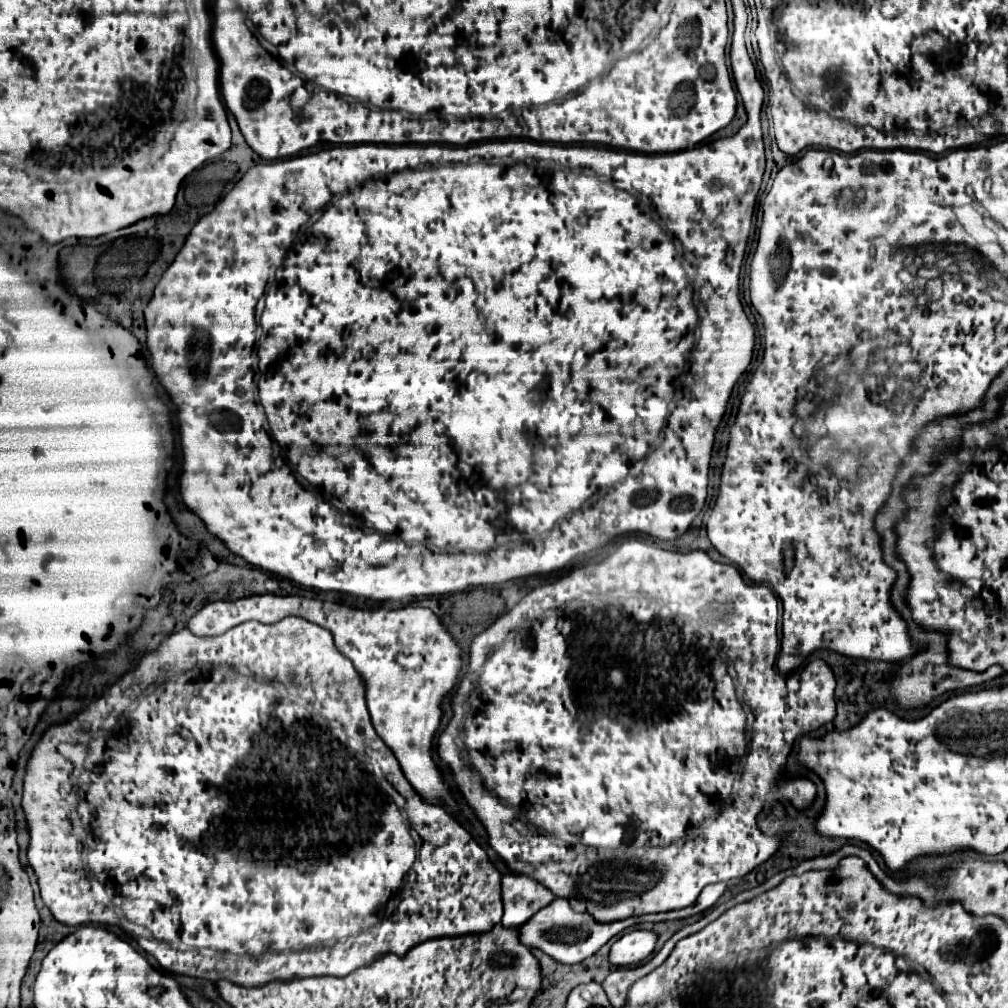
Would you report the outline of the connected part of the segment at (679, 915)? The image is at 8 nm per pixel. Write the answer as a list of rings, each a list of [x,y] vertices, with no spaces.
[[[714,883],[714,885],[708,885],[704,887],[704,891],[698,895],[698,901],[690,907],[684,907],[684,909],[678,909],[678,911],[668,911],[668,913],[660,913],[660,915],[650,915],[650,921],[668,921],[668,919],[684,919],[684,917],[690,917],[690,915],[698,915],[702,911],[706,911],[708,907],[712,907],[720,895],[724,893],[726,889],[726,883]]]

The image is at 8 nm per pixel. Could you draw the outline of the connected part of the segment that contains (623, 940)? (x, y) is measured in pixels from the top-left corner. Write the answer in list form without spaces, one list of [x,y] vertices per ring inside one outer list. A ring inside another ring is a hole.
[[[652,931],[626,933],[610,947],[608,961],[616,967],[636,965],[654,951],[654,945],[656,945],[656,935]]]

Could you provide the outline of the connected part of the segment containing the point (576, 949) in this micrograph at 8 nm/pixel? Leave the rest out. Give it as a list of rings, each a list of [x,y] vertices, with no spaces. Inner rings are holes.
[[[554,899],[548,907],[540,909],[532,919],[528,919],[528,923],[524,923],[524,927],[518,929],[518,935],[520,943],[524,943],[530,949],[544,951],[558,963],[580,963],[586,957],[592,957],[608,939],[612,939],[630,925],[634,925],[632,917],[600,925],[588,913],[574,913],[566,899]]]

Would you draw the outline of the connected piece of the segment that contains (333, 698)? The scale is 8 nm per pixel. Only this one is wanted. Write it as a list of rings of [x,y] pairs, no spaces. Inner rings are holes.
[[[284,617],[282,621],[278,621],[278,623],[274,623],[274,625],[262,625],[262,623],[258,623],[258,621],[246,621],[246,623],[242,623],[242,625],[232,627],[232,629],[226,631],[224,635],[216,635],[216,637],[208,637],[208,639],[200,639],[198,635],[192,635],[188,629],[182,629],[182,631],[176,631],[176,633],[168,635],[168,637],[162,641],[162,645],[160,645],[156,651],[146,654],[140,660],[140,663],[144,663],[144,659],[148,659],[148,663],[152,663],[152,667],[148,667],[148,671],[144,671],[144,674],[160,675],[160,667],[162,667],[166,679],[164,679],[164,683],[162,683],[160,687],[156,687],[156,691],[150,691],[148,695],[140,695],[140,699],[138,699],[138,703],[136,703],[136,709],[132,709],[132,713],[124,713],[124,715],[120,715],[120,713],[124,711],[124,705],[128,705],[128,703],[124,701],[124,697],[122,697],[122,703],[120,703],[120,699],[114,701],[114,697],[106,697],[106,699],[102,699],[100,703],[104,703],[104,705],[92,705],[92,701],[90,701],[80,713],[68,717],[68,721],[50,725],[50,727],[44,731],[44,735],[40,737],[40,741],[36,743],[36,747],[34,747],[30,759],[28,759],[28,765],[26,765],[26,777],[24,777],[24,795],[22,795],[22,809],[24,809],[24,813],[26,813],[26,825],[28,825],[28,835],[30,835],[28,863],[30,863],[30,867],[34,869],[34,873],[36,873],[36,877],[38,877],[38,885],[40,885],[42,901],[44,901],[44,905],[50,909],[50,913],[54,915],[56,921],[60,921],[62,925],[68,925],[68,927],[76,927],[76,925],[84,925],[84,923],[100,923],[100,925],[102,925],[102,923],[104,923],[104,925],[116,925],[116,923],[118,923],[118,917],[116,917],[116,913],[114,913],[112,909],[104,909],[104,907],[100,907],[100,905],[96,905],[96,903],[92,901],[92,893],[90,893],[90,887],[88,887],[88,875],[86,875],[84,865],[80,863],[80,839],[78,839],[76,835],[86,836],[86,831],[80,827],[80,818],[76,812],[78,803],[71,798],[72,796],[70,796],[70,794],[76,792],[78,788],[80,789],[80,793],[82,793],[82,799],[80,799],[80,801],[88,805],[88,817],[90,817],[90,823],[86,825],[86,829],[92,833],[94,839],[94,843],[92,843],[92,861],[90,861],[90,875],[96,877],[98,881],[102,881],[102,879],[112,881],[112,885],[114,885],[112,907],[114,907],[114,909],[120,909],[122,915],[124,915],[124,919],[128,919],[128,921],[132,921],[132,923],[138,923],[138,925],[144,925],[144,927],[152,933],[152,937],[154,937],[156,941],[162,941],[162,943],[156,943],[156,941],[142,939],[142,949],[148,951],[152,957],[158,955],[158,963],[160,963],[160,959],[162,959],[162,965],[164,965],[166,969],[170,969],[170,971],[174,971],[174,973],[180,973],[180,975],[204,977],[204,979],[208,979],[208,981],[218,981],[218,979],[224,979],[224,977],[226,977],[228,981],[234,979],[234,983],[236,983],[236,985],[242,985],[242,987],[260,987],[260,985],[270,983],[272,979],[292,981],[292,979],[296,979],[296,977],[310,977],[310,975],[346,977],[348,973],[352,973],[352,971],[356,971],[356,969],[360,969],[360,967],[372,965],[372,963],[374,963],[378,957],[382,957],[382,955],[394,953],[394,955],[398,955],[398,957],[404,957],[404,955],[406,955],[412,947],[416,947],[418,943],[424,943],[424,941],[430,941],[430,939],[440,939],[440,937],[460,937],[460,935],[470,935],[470,933],[486,933],[486,931],[490,931],[496,923],[500,923],[500,917],[502,917],[502,905],[500,905],[500,879],[502,879],[502,875],[500,875],[500,871],[490,863],[486,851],[484,851],[484,849],[472,839],[472,835],[470,835],[464,827],[460,827],[448,813],[444,813],[444,811],[442,811],[440,807],[436,807],[436,805],[424,803],[424,801],[420,799],[420,795],[416,795],[416,791],[412,791],[412,787],[408,787],[408,779],[404,779],[404,773],[400,771],[400,763],[396,763],[396,757],[394,757],[392,751],[385,745],[384,749],[374,751],[373,761],[378,761],[378,763],[380,763],[380,767],[382,767],[382,771],[384,771],[384,777],[386,777],[386,779],[392,783],[392,787],[406,799],[404,811],[406,811],[406,815],[408,815],[408,821],[410,821],[410,823],[408,823],[408,821],[404,819],[404,815],[400,813],[400,809],[396,807],[394,799],[392,799],[392,797],[388,795],[388,791],[382,787],[382,779],[384,779],[384,777],[380,775],[380,771],[370,763],[370,759],[368,759],[366,755],[358,753],[363,750],[364,745],[362,742],[362,738],[365,738],[365,730],[362,730],[365,725],[364,721],[368,721],[372,724],[370,715],[369,717],[357,717],[357,712],[360,712],[360,701],[364,701],[364,685],[362,685],[360,675],[356,673],[356,699],[354,699],[354,665],[348,663],[348,659],[342,657],[342,655],[336,651],[334,641],[332,641],[332,635],[328,633],[328,629],[322,629],[320,625],[310,623],[310,621],[304,621],[304,619],[300,619],[300,617]],[[118,715],[120,715],[120,717],[124,719],[124,723],[126,723],[124,729],[108,731],[108,729],[112,729],[114,725],[120,723],[120,721],[118,721]],[[276,719],[281,723],[281,727],[278,727],[278,730],[280,730],[278,732],[282,732],[282,735],[286,735],[286,739],[302,741],[302,755],[320,755],[320,759],[326,759],[326,767],[312,767],[312,761],[310,761],[310,759],[298,759],[298,757],[292,759],[292,753],[284,753],[284,737],[276,737]],[[351,739],[357,741],[360,746],[357,748],[351,747],[352,749],[350,749],[348,743],[349,741],[351,742]],[[410,825],[416,829],[416,833],[418,833],[420,839],[422,839],[422,845],[420,845],[420,851],[418,851],[418,859],[416,859],[416,845],[414,845],[414,839],[410,837]],[[412,865],[414,865],[414,873],[416,873],[416,881],[414,881],[414,885],[410,887],[410,893],[400,901],[400,905],[396,907],[396,911],[386,919],[384,909],[386,909],[388,901],[390,901],[394,895],[400,893],[398,889],[404,887],[406,875],[408,875],[408,871],[412,869]],[[334,939],[336,939],[336,941],[342,941],[342,939],[344,939],[344,943],[332,943],[332,947],[324,947],[324,943],[334,941]]]

